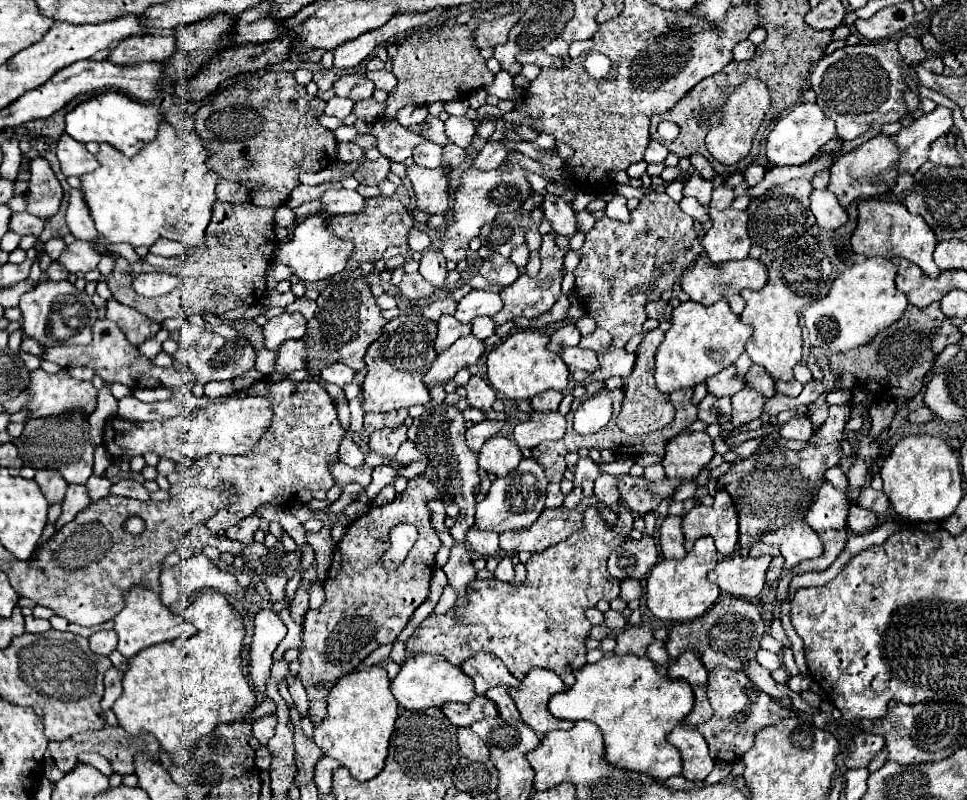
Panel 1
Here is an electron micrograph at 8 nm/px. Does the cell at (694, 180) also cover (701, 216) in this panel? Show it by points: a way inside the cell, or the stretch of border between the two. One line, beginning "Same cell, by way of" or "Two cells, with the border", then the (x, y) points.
Two cells, with the border (684, 197), (693, 197), (693, 199), (698, 200), (698, 202), (700, 202), (702, 206), (707, 207)

